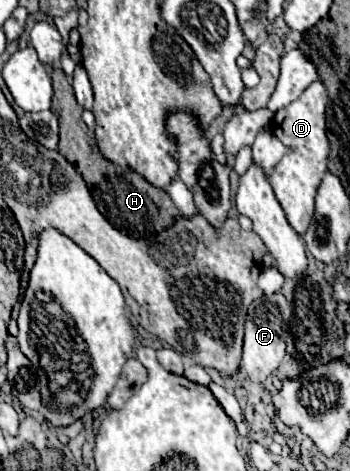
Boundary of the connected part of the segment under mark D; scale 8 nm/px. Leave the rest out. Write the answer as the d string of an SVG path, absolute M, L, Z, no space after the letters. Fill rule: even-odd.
M314 81L294 103L290 103L274 115L274 125L278 129L274 133L284 143L286 155L274 167L270 183L288 217L288 223L298 235L302 235L308 229L308 223L314 215L316 189L326 173L326 161L330 151L326 139L326 101L326 88L320 81Z

